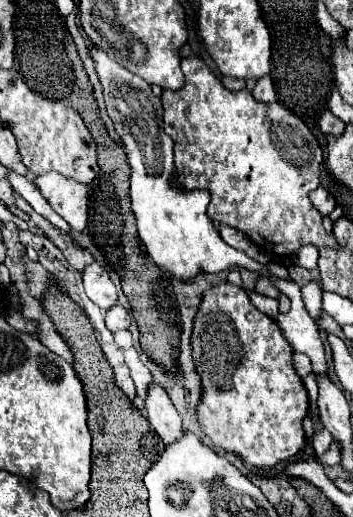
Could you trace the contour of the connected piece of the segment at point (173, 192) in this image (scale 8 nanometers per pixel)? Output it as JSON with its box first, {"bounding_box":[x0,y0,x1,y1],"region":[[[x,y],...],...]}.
{"bounding_box":[91,48,291,284],"region":[[[91,48],[91,56],[97,64],[97,74],[103,84],[107,112],[117,128],[117,134],[121,136],[131,166],[131,208],[137,218],[139,238],[157,268],[181,284],[191,284],[193,274],[217,274],[233,266],[245,266],[261,276],[273,276],[291,282],[285,266],[273,262],[259,264],[221,240],[215,224],[211,224],[211,218],[207,216],[207,190],[185,190],[171,184],[171,174],[175,168],[173,142],[163,132],[161,100],[151,92],[151,86],[141,76],[117,64],[103,50]]]}

